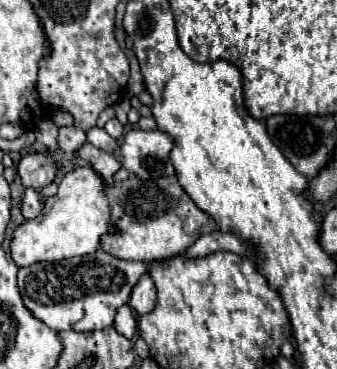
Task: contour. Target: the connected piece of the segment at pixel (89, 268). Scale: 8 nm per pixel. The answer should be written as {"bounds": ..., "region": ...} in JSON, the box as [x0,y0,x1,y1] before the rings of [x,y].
{"bounds":[18,249,150,331],"region":[[[102,249],[92,255],[62,259],[54,263],[36,263],[18,271],[18,287],[24,305],[34,317],[44,321],[54,331],[100,331],[114,325],[118,307],[126,305],[130,291],[142,275],[150,273],[150,263],[122,261]]]}

